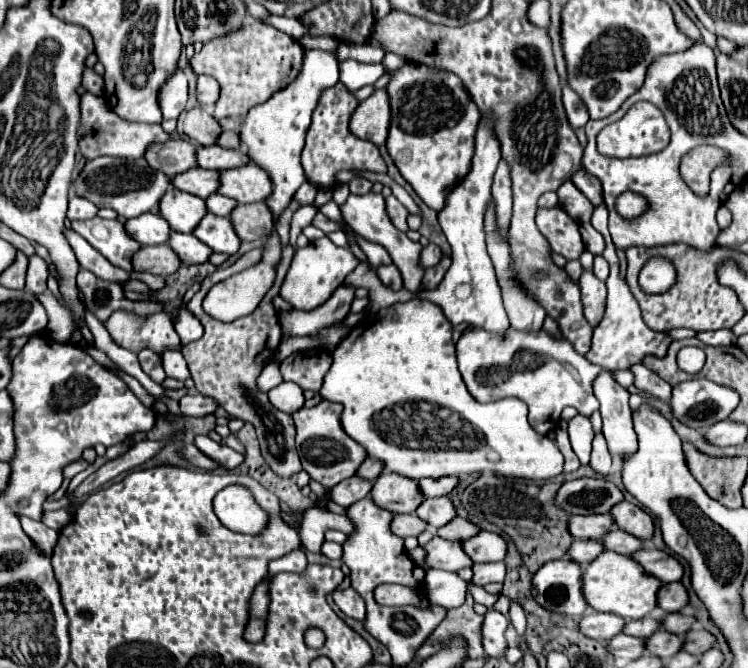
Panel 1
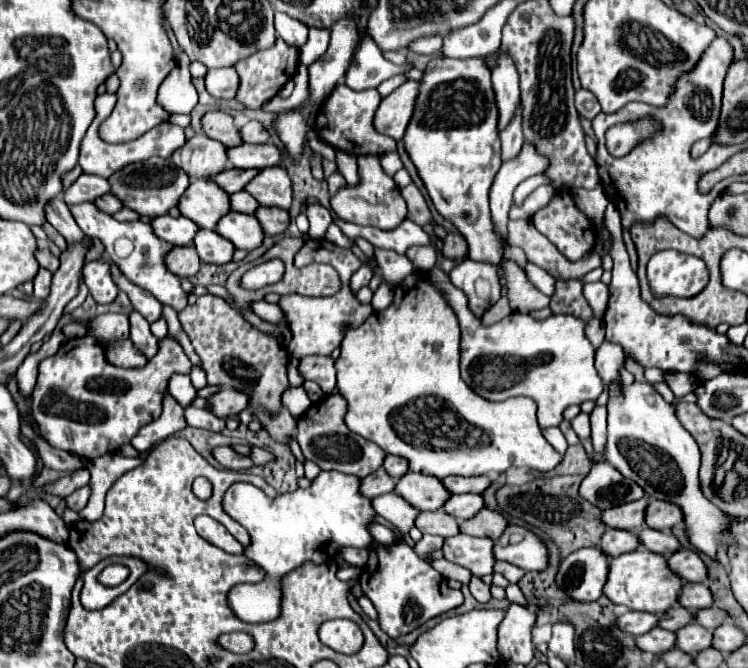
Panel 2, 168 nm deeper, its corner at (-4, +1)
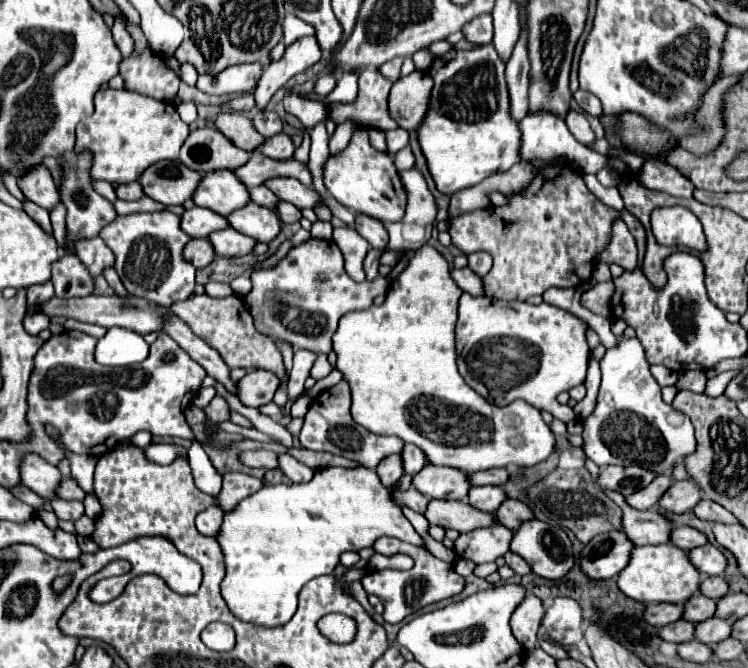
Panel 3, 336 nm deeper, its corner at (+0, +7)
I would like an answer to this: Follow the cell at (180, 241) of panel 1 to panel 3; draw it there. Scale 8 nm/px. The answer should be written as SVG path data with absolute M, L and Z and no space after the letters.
M223 229L223 231L215 231L209 241L213 243L217 255L223 257L243 257L243 255L251 255L253 247L257 245L255 239L235 231L235 229Z

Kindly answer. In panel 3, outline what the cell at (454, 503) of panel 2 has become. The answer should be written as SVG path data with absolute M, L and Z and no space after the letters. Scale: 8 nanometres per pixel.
M495 485L471 487L471 491L469 491L469 503L487 513L495 513L505 499L507 499L507 495L505 495L503 487L495 487Z

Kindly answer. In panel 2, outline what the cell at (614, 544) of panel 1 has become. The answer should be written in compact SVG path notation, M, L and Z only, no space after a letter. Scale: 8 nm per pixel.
M647 527L647 529L641 529L637 533L637 537L639 537L639 543L645 549L649 549L653 553L659 553L663 557L669 557L671 553L675 553L679 549L679 541L671 533L661 533L661 531L655 531L655 529Z

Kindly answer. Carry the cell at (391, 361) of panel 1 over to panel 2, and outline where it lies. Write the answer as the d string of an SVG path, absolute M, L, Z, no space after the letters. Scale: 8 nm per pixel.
M411 273L395 287L395 299L387 309L375 311L363 325L349 329L343 337L335 369L337 391L349 405L345 413L347 427L367 441L377 443L385 453L407 459L409 471L427 473L439 479L447 475L495 477L509 467L529 467L539 473L553 471L563 461L563 455L543 437L535 417L535 401L529 397L513 397L491 403L473 393L461 381L460 338L457 315L441 297L439 289L433 287L429 275Z

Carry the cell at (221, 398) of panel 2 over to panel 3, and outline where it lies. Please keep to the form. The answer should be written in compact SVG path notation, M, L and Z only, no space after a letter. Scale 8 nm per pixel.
M251 371L239 381L239 399L249 407L267 405L279 387L271 371Z

